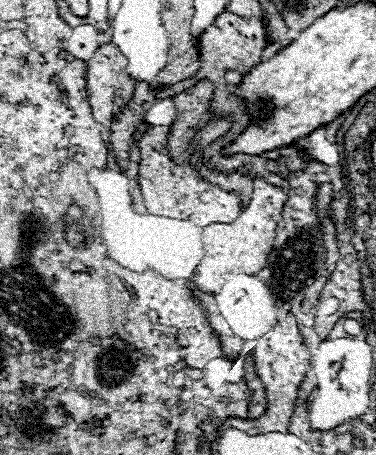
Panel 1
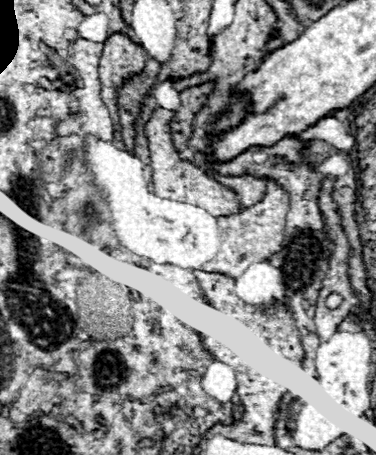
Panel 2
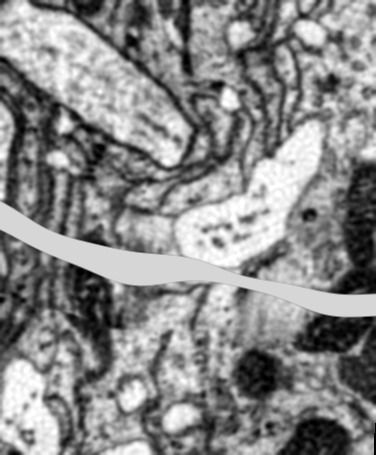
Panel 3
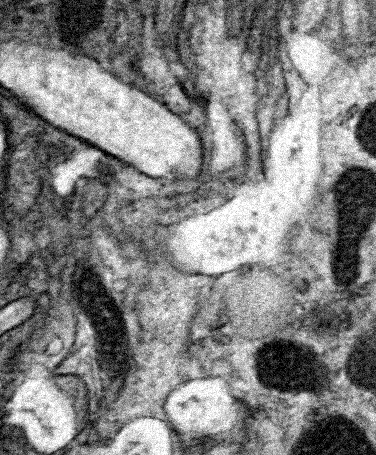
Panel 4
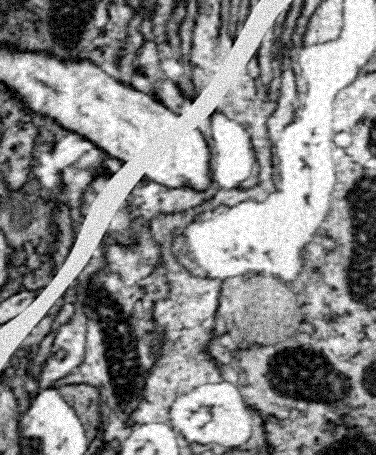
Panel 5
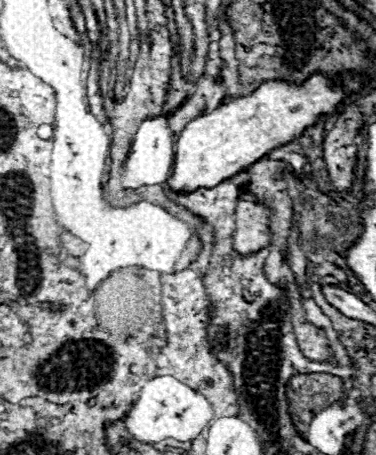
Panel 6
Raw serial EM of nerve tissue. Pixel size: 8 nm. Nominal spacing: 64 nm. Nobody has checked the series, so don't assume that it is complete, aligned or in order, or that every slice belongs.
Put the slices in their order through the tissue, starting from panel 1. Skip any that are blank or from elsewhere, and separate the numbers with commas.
1, 2, 3, 4, 5, 6

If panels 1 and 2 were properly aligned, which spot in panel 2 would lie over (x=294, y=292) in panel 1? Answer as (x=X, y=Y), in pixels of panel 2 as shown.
(x=308, y=276)

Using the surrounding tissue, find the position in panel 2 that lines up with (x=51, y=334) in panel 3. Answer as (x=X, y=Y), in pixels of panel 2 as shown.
(x=319, y=311)

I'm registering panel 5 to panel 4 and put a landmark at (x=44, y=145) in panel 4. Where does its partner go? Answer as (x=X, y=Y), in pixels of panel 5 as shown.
(x=30, y=134)

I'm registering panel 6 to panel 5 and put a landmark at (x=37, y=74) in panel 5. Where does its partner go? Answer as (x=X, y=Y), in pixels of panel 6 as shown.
(x=327, y=82)

